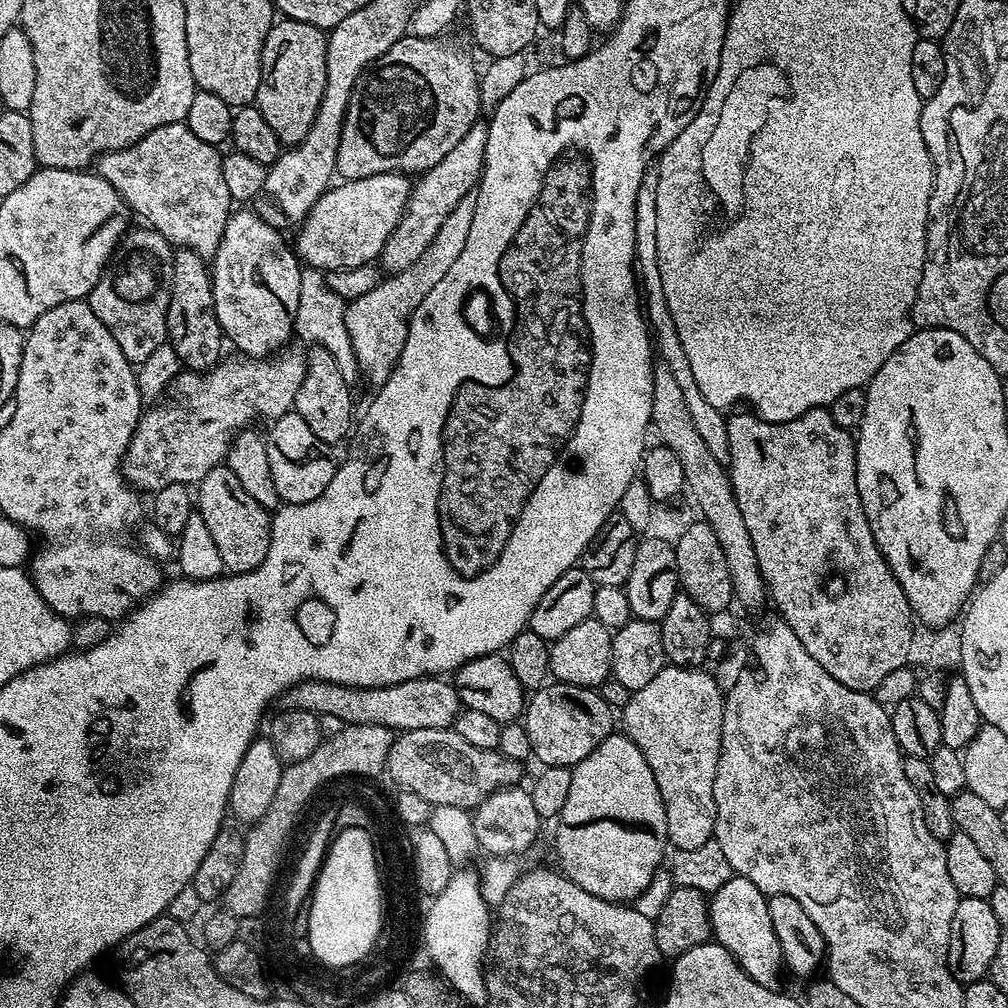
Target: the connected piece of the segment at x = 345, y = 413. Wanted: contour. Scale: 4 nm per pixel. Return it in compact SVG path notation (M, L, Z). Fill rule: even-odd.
M319 346L307 349L306 374L302 378L302 384L298 386L298 394L294 411L300 415L302 422L318 434L322 442L330 446L336 446L339 440L347 441L354 428L354 416L352 420L352 391L353 389L342 378L342 370L338 370L338 362L334 362L334 354L330 350Z

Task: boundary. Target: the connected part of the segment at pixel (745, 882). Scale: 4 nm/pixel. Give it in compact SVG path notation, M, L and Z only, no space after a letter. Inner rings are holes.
M734 874L717 892L711 893L708 912L715 943L721 944L740 963L740 969L758 982L758 986L779 989L784 959L778 937L774 935L774 926L770 923L766 893L758 890L750 878Z

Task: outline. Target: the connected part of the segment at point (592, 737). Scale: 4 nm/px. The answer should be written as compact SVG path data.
M548 682L527 697L522 723L530 738L532 756L540 759L541 765L572 768L607 736L613 735L612 716L614 709L600 697L596 688Z

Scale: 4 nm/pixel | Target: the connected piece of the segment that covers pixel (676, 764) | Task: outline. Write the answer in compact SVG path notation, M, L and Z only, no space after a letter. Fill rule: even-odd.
M665 666L642 690L629 695L624 716L623 735L628 736L642 750L650 770L654 770L654 782L662 794L668 819L668 838L673 849L694 850L702 842L713 839L716 830L716 807L714 806L714 778L718 770L722 722L724 721L724 697L711 671L703 667L678 668Z

